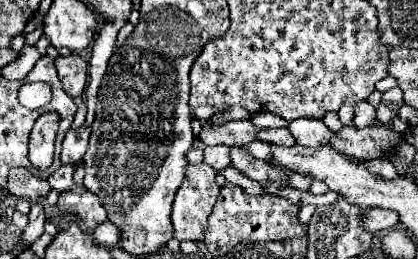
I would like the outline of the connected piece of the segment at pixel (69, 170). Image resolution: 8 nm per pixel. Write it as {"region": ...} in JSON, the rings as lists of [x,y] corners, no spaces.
{"region":[[[63,164],[61,166],[61,170],[57,170],[55,174],[51,174],[51,178],[47,178],[47,182],[49,182],[49,186],[51,188],[55,188],[55,190],[59,190],[59,192],[63,192],[65,188],[71,188],[75,182],[73,182],[73,166],[67,166],[67,164]]]}

